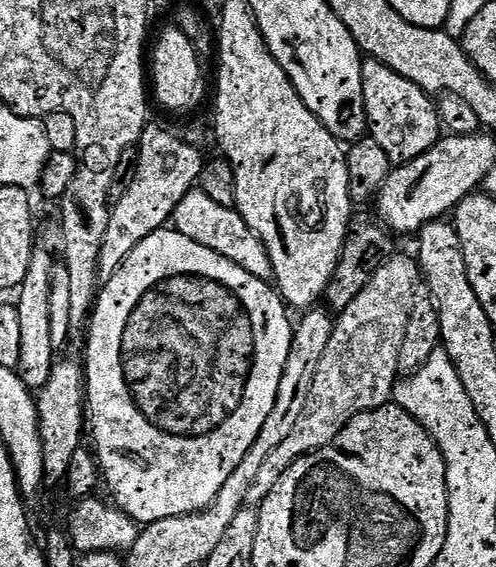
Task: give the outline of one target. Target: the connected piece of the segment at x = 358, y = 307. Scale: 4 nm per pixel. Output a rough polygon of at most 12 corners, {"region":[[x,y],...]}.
{"region":[[390,256],[340,309],[295,430],[259,472],[393,400],[418,261]]}

